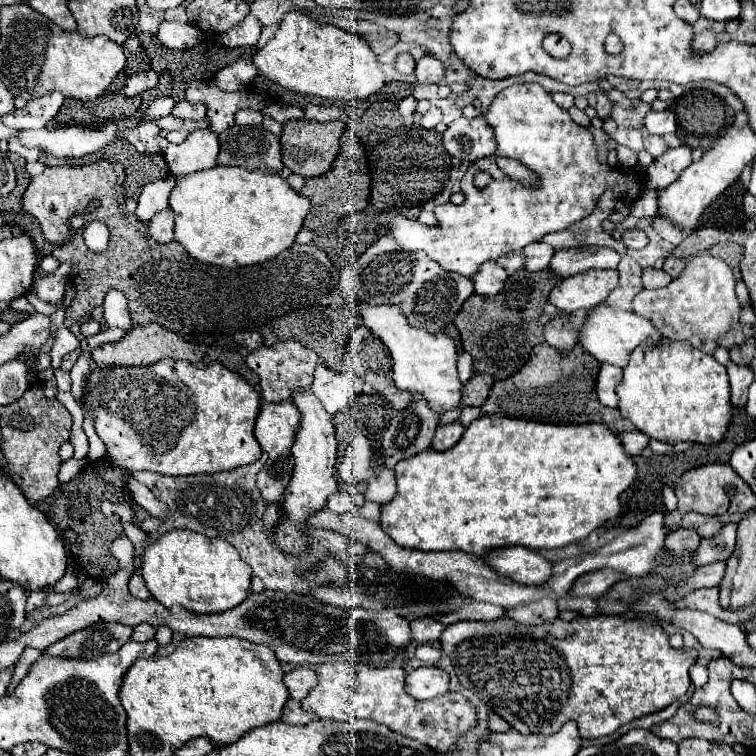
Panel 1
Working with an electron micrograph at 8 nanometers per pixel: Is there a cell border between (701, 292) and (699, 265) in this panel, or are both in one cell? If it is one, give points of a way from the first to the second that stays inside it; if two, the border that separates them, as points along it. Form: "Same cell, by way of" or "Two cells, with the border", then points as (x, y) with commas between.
Same cell, by way of (691, 281)

